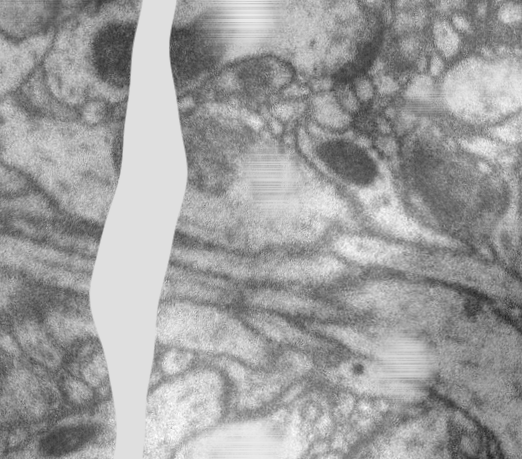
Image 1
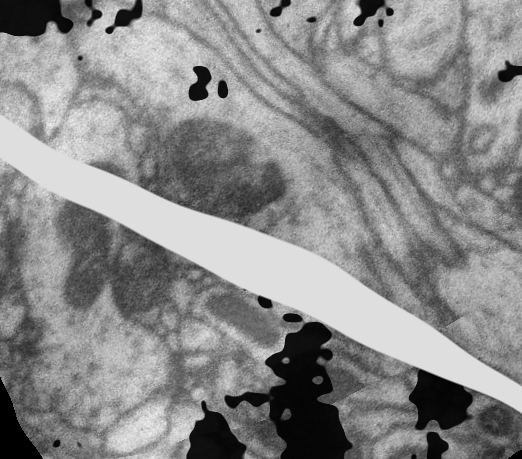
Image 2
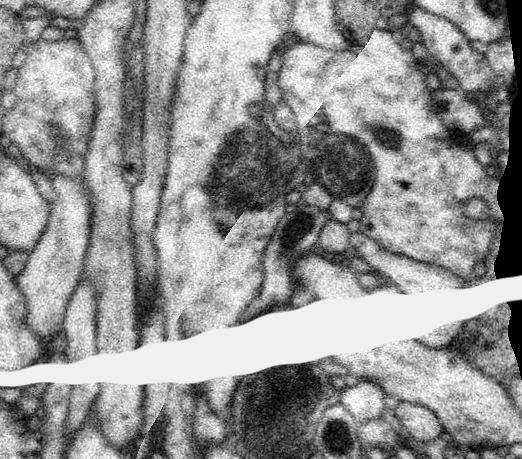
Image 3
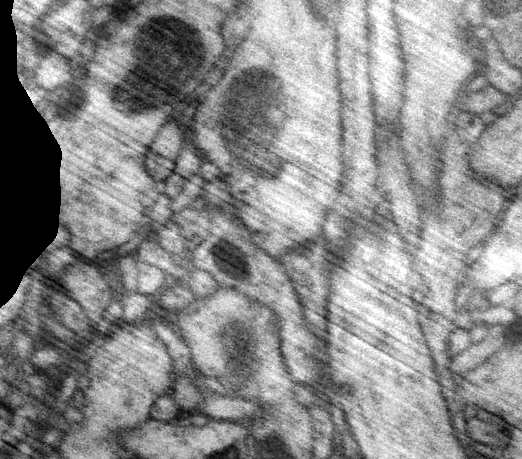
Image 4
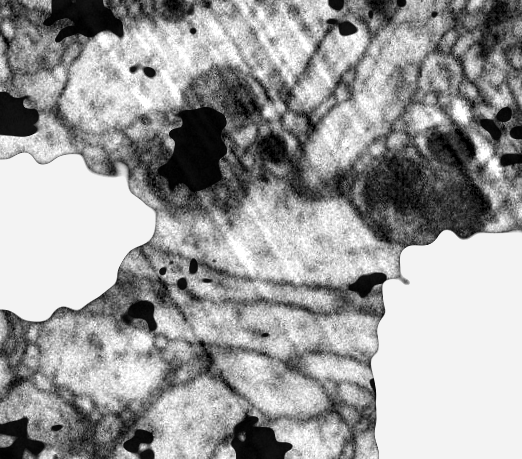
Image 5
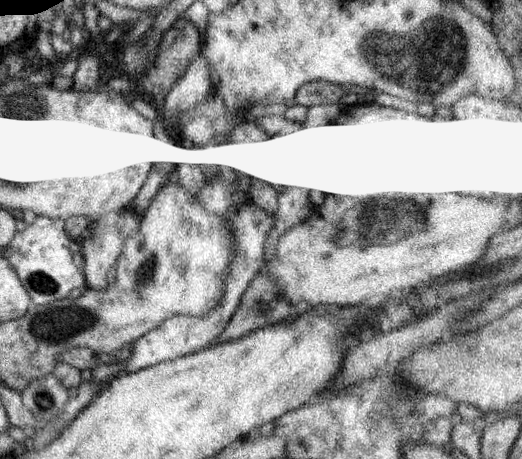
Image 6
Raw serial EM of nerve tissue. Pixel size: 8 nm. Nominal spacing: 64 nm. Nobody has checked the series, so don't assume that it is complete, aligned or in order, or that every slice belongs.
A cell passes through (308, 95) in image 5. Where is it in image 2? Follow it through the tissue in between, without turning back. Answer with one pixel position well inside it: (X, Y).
(147, 428)

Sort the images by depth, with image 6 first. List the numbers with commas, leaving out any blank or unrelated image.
6, 4, 1, 2, 3, 5

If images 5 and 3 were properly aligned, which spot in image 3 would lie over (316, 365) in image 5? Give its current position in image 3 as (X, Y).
(78, 326)

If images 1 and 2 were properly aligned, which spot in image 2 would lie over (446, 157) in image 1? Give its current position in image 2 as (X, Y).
(257, 434)

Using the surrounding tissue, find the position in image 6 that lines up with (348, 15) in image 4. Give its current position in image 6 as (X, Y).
(508, 267)

